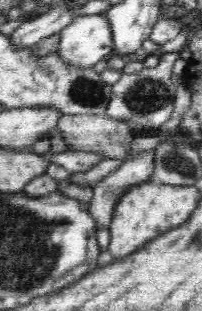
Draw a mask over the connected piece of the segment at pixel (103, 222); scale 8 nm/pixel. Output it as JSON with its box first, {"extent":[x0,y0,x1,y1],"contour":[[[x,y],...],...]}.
{"extent":[90,150,155,251],"contour":[[[155,150],[141,153],[125,162],[114,172],[93,185],[94,195],[90,200],[90,212],[97,224],[96,240],[101,251],[108,250],[111,233],[111,218],[117,199],[135,183],[145,182],[154,171]]]}

